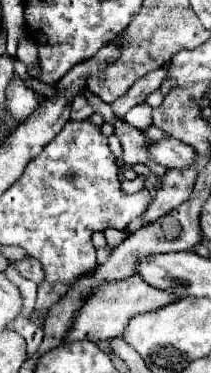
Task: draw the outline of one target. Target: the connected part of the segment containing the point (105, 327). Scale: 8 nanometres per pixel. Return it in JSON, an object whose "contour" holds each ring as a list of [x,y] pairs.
{"contour":[[[134,275],[130,279],[124,281],[110,281],[106,285],[100,285],[100,289],[88,297],[80,309],[80,313],[74,319],[74,325],[70,327],[68,335],[66,335],[66,343],[72,341],[80,341],[80,339],[90,339],[90,341],[102,341],[102,339],[114,339],[120,337],[124,327],[128,325],[128,321],[140,313],[146,311],[154,311],[160,309],[164,305],[170,305],[174,301],[178,301],[180,297],[176,297],[174,293],[168,293],[164,289],[156,289],[152,285],[148,285],[140,275]]]}

